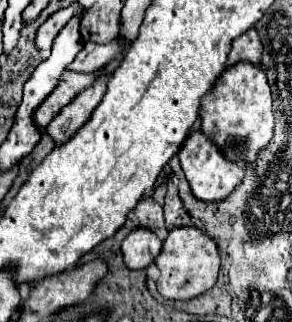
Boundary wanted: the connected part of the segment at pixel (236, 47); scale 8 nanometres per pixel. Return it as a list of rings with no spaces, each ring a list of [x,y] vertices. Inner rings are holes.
[[[251,28],[245,34],[241,34],[239,38],[235,38],[229,58],[227,58],[227,66],[237,64],[239,60],[247,60],[251,64],[261,62],[261,40],[259,40],[259,34],[255,32],[255,28]]]

